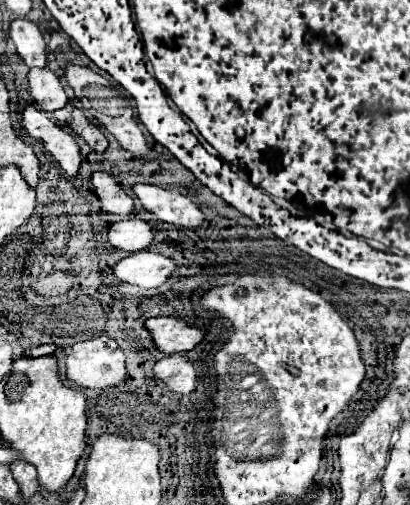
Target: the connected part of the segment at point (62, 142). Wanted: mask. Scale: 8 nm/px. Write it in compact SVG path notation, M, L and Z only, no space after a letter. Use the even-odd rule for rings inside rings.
M26 105L24 113L22 113L22 123L24 123L24 129L28 131L28 135L42 141L44 149L56 159L56 163L68 175L76 175L82 157L80 157L78 143L74 141L74 137L68 131L58 127L54 121L50 121L46 117L44 111L34 109L32 105Z

